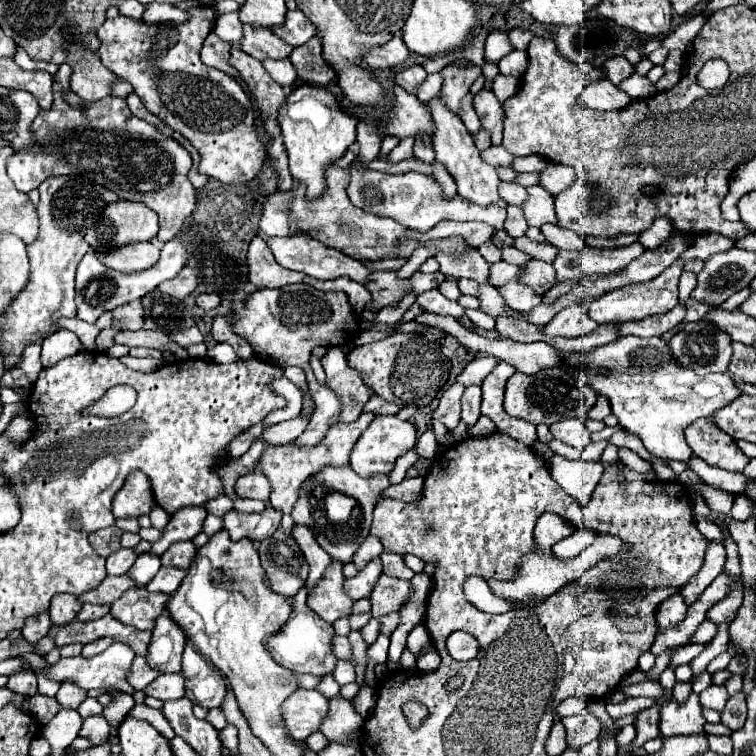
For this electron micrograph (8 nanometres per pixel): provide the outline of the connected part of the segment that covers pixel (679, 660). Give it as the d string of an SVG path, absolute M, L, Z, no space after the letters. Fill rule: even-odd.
M687 644L687 646L683 646L683 648L677 648L677 652L673 654L673 658L671 658L671 664L675 664L675 666L679 666L679 664L689 664L697 654L701 654L703 652L703 644Z

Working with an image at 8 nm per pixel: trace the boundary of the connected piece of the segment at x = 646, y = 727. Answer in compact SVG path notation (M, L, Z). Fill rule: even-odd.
M657 706L647 708L647 710L641 710L639 716L635 716L637 738L635 738L635 742L628 748L630 754L633 750L641 748L647 740L651 740L651 738L659 738L659 736L661 736L661 734L659 734L657 720L659 720L659 708L657 708Z

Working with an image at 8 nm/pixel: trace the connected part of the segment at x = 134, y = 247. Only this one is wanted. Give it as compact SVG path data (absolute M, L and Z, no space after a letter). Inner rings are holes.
M151 242L125 244L123 248L113 248L111 252L95 252L97 260L119 272L141 272L151 268L159 260L159 248Z

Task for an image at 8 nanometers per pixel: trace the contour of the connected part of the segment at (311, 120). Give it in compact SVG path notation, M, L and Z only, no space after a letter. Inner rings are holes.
M297 86L279 108L279 128L289 154L291 176L307 184L307 198L317 198L325 190L325 168L331 166L355 142L359 118L345 112L333 92L319 86Z

